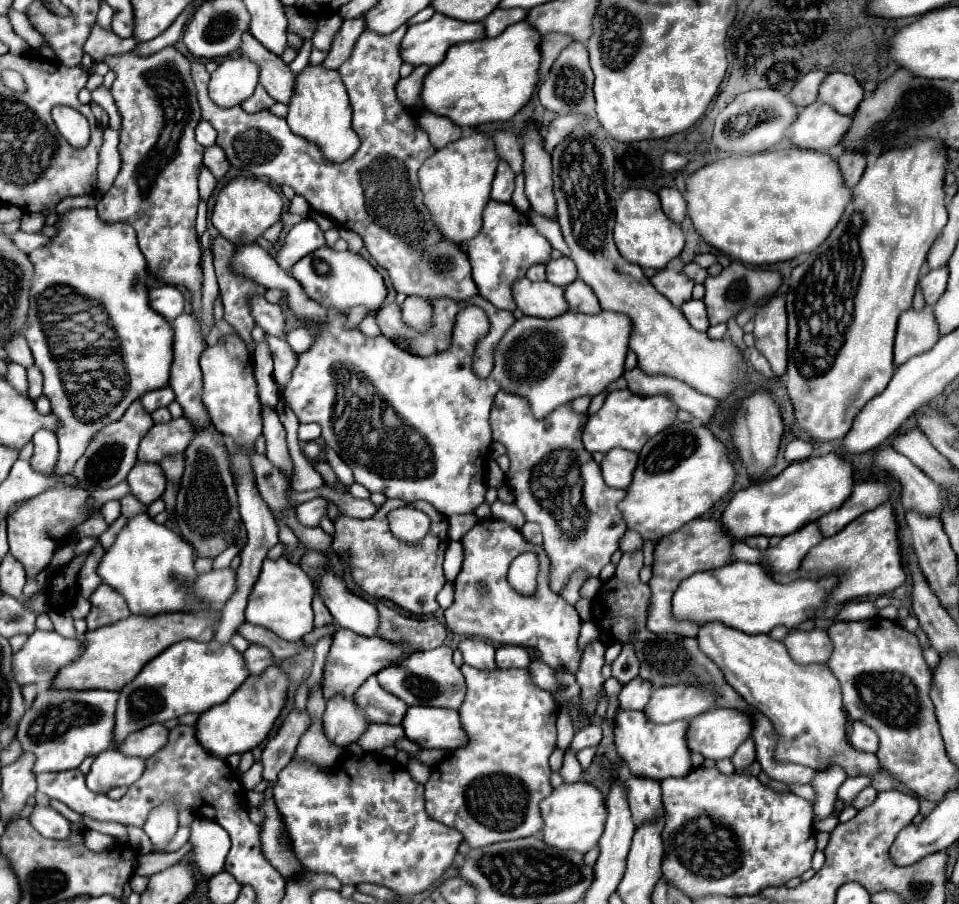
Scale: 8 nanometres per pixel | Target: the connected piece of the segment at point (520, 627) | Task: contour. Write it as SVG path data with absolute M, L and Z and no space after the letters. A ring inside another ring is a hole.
M480 520L464 540L464 564L454 580L454 604L444 612L448 628L458 636L474 636L494 644L516 644L524 648L538 648L540 658L554 670L570 670L576 674L582 652L578 648L580 618L574 606L570 606L562 596L550 592L548 588L548 556L542 546L534 546L524 540L524 536L500 520ZM534 552L540 560L538 588L532 596L516 592L508 580L506 572L510 562L522 554Z

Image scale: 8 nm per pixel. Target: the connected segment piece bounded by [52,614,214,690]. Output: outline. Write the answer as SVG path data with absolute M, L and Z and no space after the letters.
M160 614L160 616L128 616L120 622L88 630L84 634L84 646L80 656L60 668L52 680L56 690L122 690L132 682L140 670L160 652L182 640L208 642L212 640L214 624L204 616L192 614Z

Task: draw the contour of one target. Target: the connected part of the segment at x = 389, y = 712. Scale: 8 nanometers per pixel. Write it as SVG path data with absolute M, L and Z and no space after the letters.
M370 676L356 690L352 700L364 710L364 716L370 724L400 724L408 710L408 704L384 690L376 676Z

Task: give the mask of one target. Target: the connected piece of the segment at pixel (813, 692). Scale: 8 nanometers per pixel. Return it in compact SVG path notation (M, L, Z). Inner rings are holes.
M706 624L698 632L700 650L716 662L732 688L744 696L746 704L764 712L778 732L776 758L794 764L816 768L840 766L854 776L870 776L880 772L876 754L856 750L846 736L846 712L842 706L840 682L826 664L798 664L788 654L780 640L764 636L744 636L744 632L730 632L720 624Z

